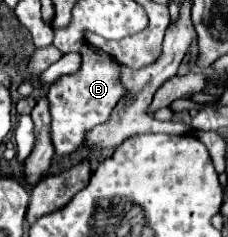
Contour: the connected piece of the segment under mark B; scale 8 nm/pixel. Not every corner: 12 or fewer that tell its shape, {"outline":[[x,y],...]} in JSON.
{"outline":[[83,45],[47,91],[55,153],[69,155],[127,95],[119,63]]}

